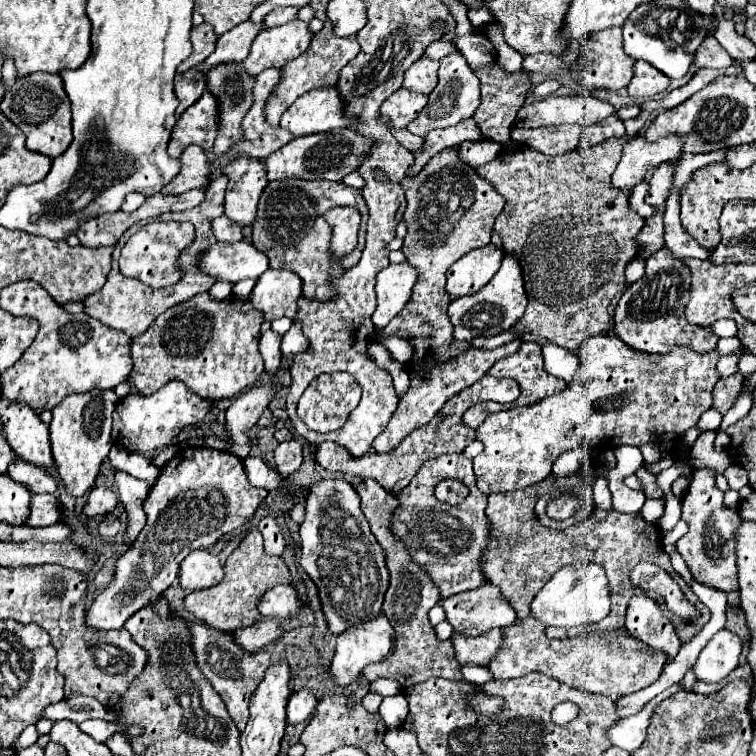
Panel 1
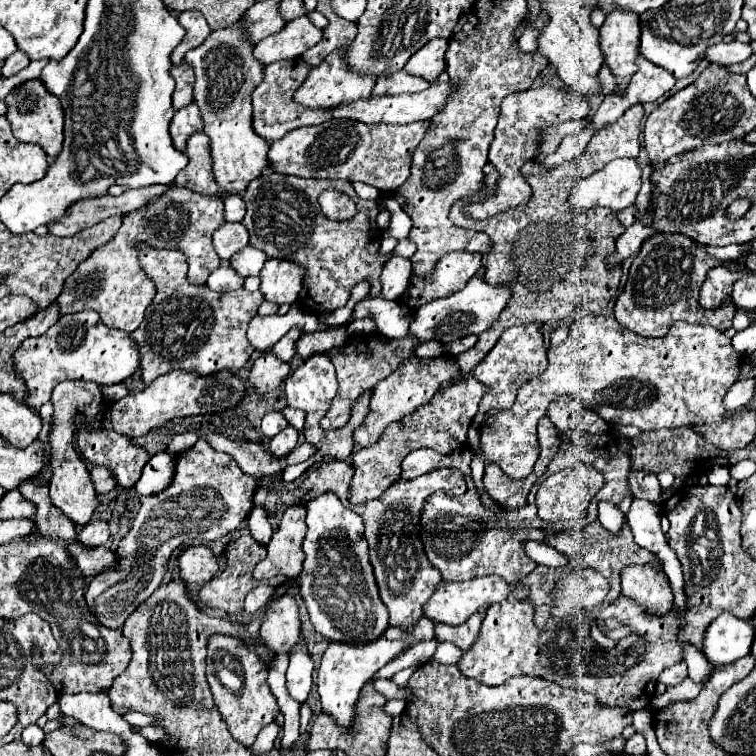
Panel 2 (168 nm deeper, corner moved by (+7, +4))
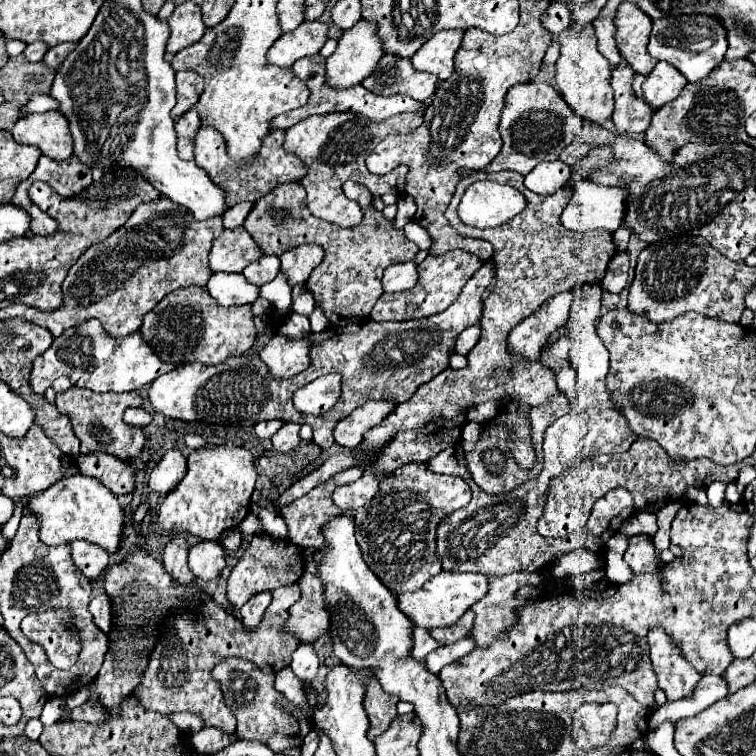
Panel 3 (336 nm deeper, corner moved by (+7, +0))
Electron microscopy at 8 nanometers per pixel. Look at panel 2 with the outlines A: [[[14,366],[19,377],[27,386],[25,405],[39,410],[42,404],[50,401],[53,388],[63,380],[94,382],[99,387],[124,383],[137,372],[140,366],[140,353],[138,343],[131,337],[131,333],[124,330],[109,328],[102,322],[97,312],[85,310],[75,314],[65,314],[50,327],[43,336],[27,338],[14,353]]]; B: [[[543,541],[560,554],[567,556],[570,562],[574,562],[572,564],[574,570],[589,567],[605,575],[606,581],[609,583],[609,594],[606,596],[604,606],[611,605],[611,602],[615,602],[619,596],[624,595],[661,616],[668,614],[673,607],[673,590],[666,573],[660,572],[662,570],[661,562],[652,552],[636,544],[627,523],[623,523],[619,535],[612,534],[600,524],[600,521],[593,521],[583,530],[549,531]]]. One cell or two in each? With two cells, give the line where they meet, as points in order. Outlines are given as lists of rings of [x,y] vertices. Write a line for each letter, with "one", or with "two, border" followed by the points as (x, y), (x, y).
A: one
B: two, border (660, 569), (652, 564), (627, 565), (619, 574), (621, 594)

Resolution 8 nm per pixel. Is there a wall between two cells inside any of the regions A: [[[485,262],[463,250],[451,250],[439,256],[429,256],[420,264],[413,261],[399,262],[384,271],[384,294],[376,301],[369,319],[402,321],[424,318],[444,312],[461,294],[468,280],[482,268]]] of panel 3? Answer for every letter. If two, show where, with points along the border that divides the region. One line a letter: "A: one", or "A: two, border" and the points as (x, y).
A: two, border (417, 265), (418, 276), (410, 288), (384, 292)

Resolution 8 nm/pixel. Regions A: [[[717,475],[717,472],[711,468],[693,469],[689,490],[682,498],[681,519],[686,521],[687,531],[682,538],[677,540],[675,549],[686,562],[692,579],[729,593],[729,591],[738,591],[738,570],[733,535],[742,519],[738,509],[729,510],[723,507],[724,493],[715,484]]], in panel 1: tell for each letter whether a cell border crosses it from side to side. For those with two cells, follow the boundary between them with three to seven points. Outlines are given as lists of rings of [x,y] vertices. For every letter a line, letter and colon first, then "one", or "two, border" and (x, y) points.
A: one

